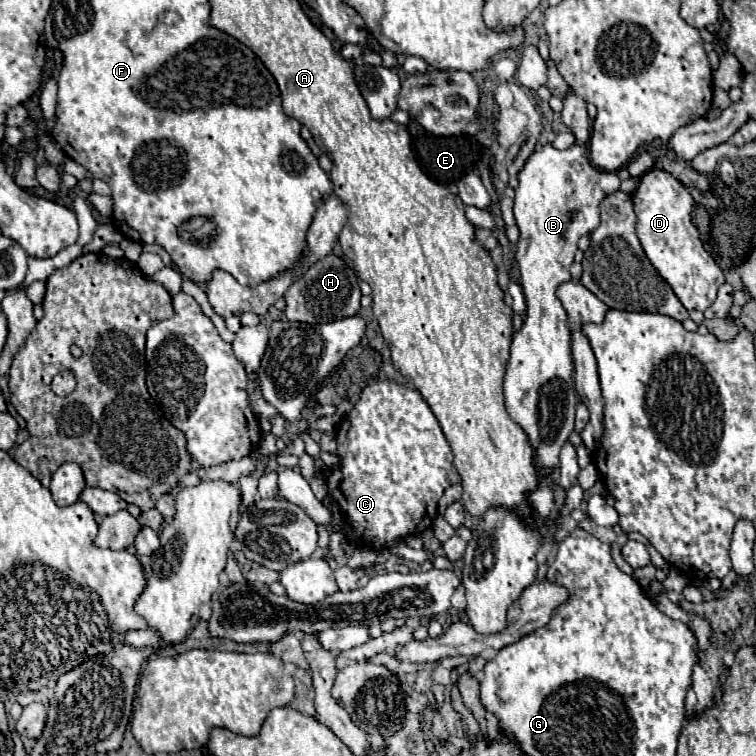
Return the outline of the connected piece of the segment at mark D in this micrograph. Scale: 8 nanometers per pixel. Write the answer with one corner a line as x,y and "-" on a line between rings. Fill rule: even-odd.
653,168
641,176
637,190
631,194
631,200
637,214
637,236
655,270
669,282
687,310
707,310
725,278
717,262
707,260
699,232
691,222
695,200
689,190
669,172

